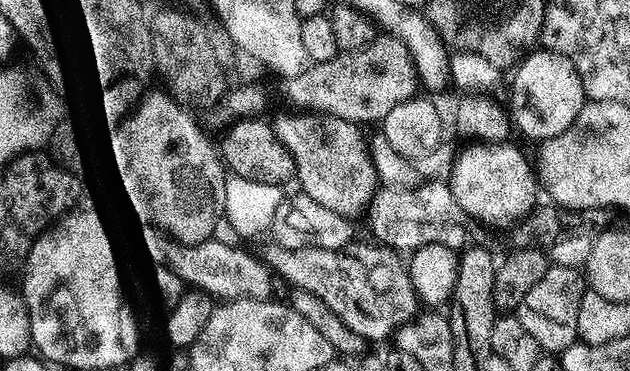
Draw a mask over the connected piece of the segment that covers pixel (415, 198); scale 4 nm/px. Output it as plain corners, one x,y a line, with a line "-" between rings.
425,181
412,189
377,189
368,205
367,218
368,226
376,237
373,239
397,252
411,252
426,244
446,244
446,248
460,252
469,245
470,219
466,212
462,212
458,200
454,200
454,192
447,181

